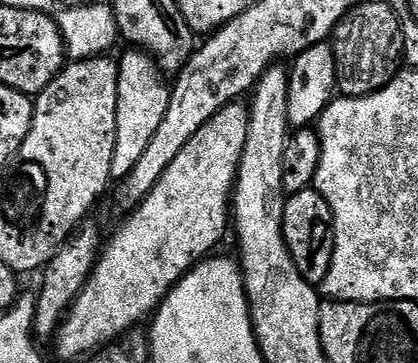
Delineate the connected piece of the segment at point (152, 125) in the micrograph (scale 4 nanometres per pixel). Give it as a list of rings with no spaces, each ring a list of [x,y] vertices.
[[[127,49],[119,65],[119,92],[117,93],[117,109],[115,110],[115,152],[113,153],[112,176],[122,181],[130,175],[131,170],[141,161],[145,149],[149,149],[149,141],[153,141],[153,133],[161,129],[161,121],[165,121],[165,113],[169,109],[171,87],[163,80],[160,68],[154,59],[143,49]]]

